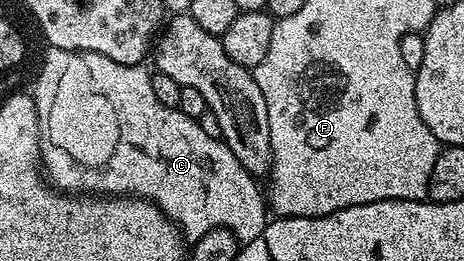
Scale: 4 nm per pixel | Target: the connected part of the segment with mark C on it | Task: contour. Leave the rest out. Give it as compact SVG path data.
M50 47L47 50L46 60L42 63L42 72L38 75L38 80L34 83L32 98L36 109L38 110L38 130L41 138L44 140L44 167L48 172L48 179L51 184L59 191L74 193L78 190L85 191L88 189L98 197L137 197L148 199L155 203L167 217L178 226L179 231L187 240L193 241L208 233L210 229L223 227L231 230L238 239L239 244L251 243L264 233L268 222L268 203L264 198L264 191L258 188L258 183L253 179L251 172L228 149L221 138L209 135L201 126L203 125L197 119L190 119L183 111L177 107L165 107L156 101L156 93L152 93L152 81L150 80L151 72L145 71L145 66L129 67L123 63L112 61L100 53L91 51L65 51L59 47Z

